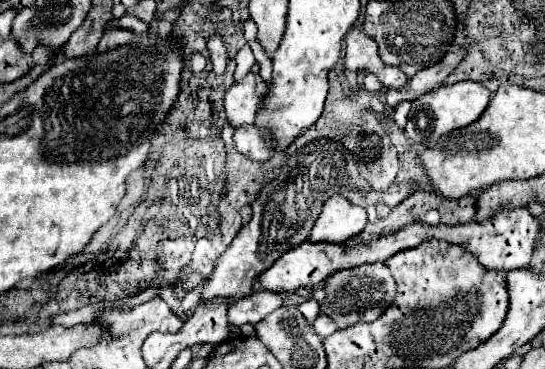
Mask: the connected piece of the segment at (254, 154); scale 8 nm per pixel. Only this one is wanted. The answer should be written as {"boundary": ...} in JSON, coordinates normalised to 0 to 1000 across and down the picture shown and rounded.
{"boundary":[[[470,339],[440,344],[437,355],[429,355],[429,371],[426,371],[429,377],[429,404],[437,415],[451,420],[462,436],[477,436],[477,442],[492,436],[503,420],[503,409],[495,404],[495,393],[488,388],[481,360],[484,355],[473,350]]]}

